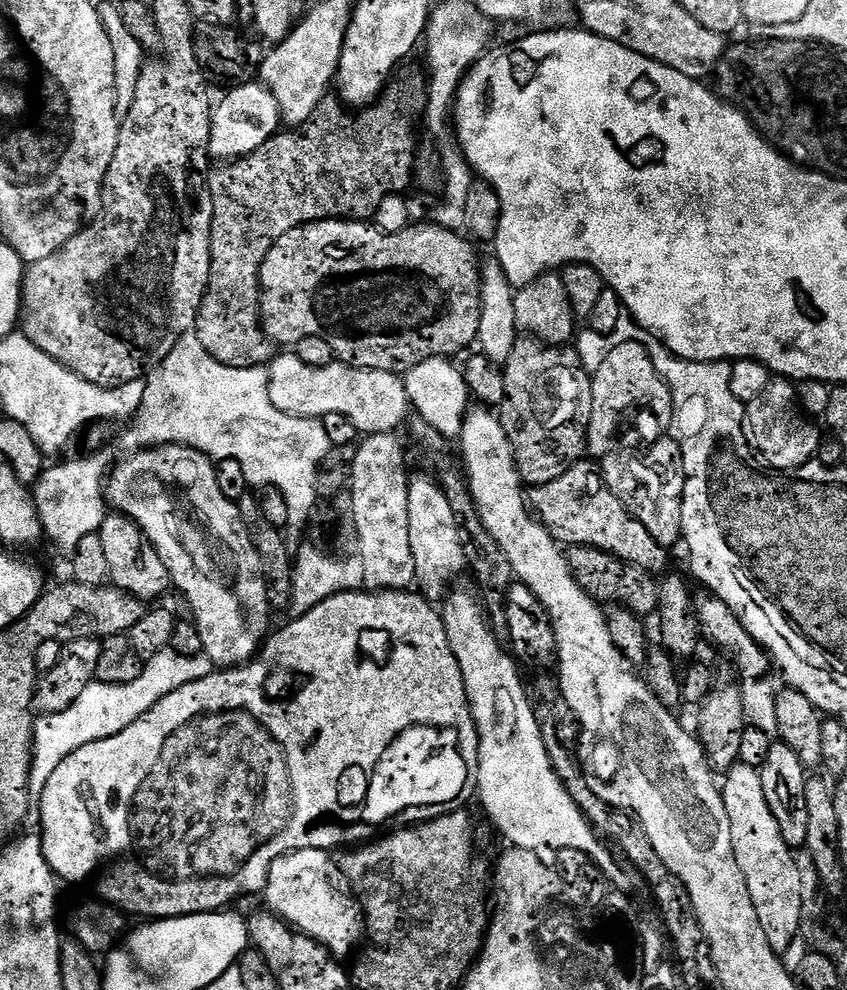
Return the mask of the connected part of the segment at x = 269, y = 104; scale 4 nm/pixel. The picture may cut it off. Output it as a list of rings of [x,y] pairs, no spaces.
[[[260,82],[250,84],[238,84],[227,89],[224,97],[219,97],[218,103],[212,109],[212,129],[210,130],[210,142],[208,143],[208,155],[216,162],[231,162],[249,156],[258,146],[277,135],[282,128],[282,119],[279,104],[274,94]]]

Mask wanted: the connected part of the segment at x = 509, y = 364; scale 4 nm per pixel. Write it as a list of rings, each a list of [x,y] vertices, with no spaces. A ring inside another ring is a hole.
[[[531,338],[517,339],[514,350],[510,350],[510,358],[502,366],[502,371],[504,401],[500,403],[498,419],[512,447],[516,469],[525,485],[546,486],[554,482],[554,478],[562,478],[562,474],[566,474],[566,470],[570,470],[575,464],[581,463],[585,455],[590,414],[594,406],[592,377],[580,365],[575,351],[564,346],[542,344]]]

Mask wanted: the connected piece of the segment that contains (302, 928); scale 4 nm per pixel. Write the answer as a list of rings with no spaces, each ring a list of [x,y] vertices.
[[[319,848],[280,856],[270,866],[262,899],[268,903],[265,904],[267,911],[279,916],[311,940],[319,942],[333,956],[351,957],[357,951],[356,943],[362,940],[362,913],[357,901],[349,893],[348,897],[342,889],[336,888],[331,874],[328,873],[332,868],[328,856],[327,851]]]

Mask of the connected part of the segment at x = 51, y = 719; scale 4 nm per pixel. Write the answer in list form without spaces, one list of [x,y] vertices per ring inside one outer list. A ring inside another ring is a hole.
[[[171,650],[158,654],[153,660],[147,661],[143,665],[143,672],[136,681],[129,684],[106,685],[94,682],[82,690],[82,695],[78,697],[78,702],[70,706],[70,710],[62,710],[62,714],[52,714],[50,716],[40,716],[35,721],[32,730],[32,765],[30,766],[30,782],[28,783],[29,797],[38,798],[42,790],[46,790],[46,782],[54,775],[54,770],[74,754],[74,750],[82,750],[82,746],[90,746],[90,742],[98,742],[126,730],[138,718],[142,718],[156,705],[156,703],[166,694],[186,686],[190,682],[198,682],[206,678],[214,671],[212,659],[206,655],[183,656]]]

